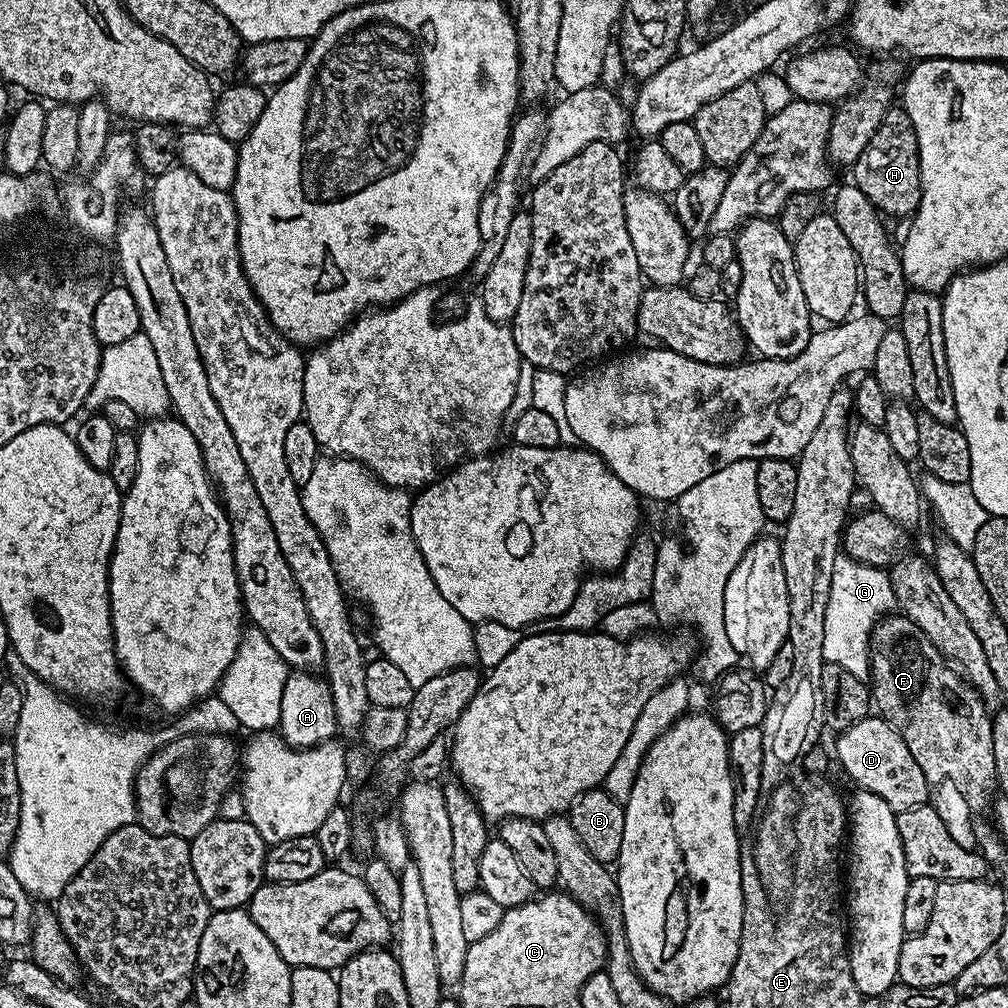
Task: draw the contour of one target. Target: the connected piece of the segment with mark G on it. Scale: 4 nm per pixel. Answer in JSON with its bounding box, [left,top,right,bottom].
[822,555,897,680]

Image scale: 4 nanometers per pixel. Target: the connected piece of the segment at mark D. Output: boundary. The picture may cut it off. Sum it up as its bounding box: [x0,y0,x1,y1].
[835,714,929,813]

